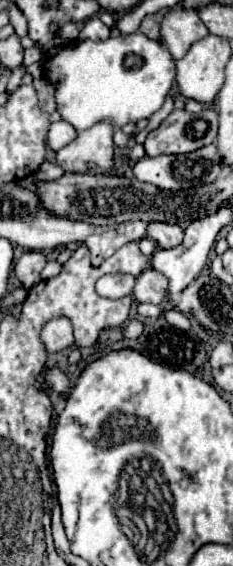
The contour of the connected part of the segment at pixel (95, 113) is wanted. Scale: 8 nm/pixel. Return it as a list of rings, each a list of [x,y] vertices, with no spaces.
[[[141,32],[115,36],[107,40],[85,40],[71,46],[63,46],[61,52],[47,60],[47,80],[55,86],[55,96],[59,104],[59,114],[75,130],[87,130],[97,122],[107,122],[115,128],[121,128],[129,122],[139,122],[151,118],[161,110],[165,96],[169,94],[175,82],[175,60],[169,48],[161,40],[151,40]]]

